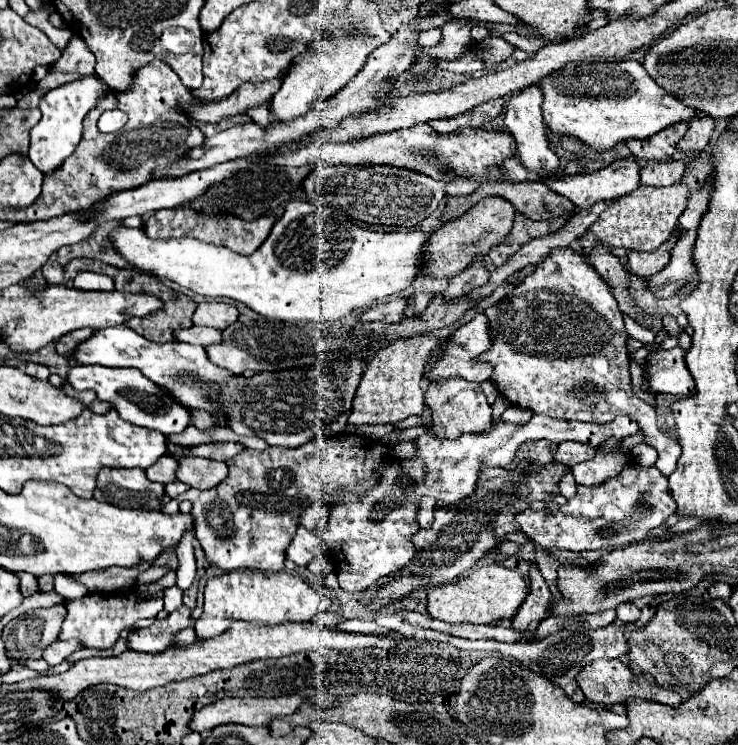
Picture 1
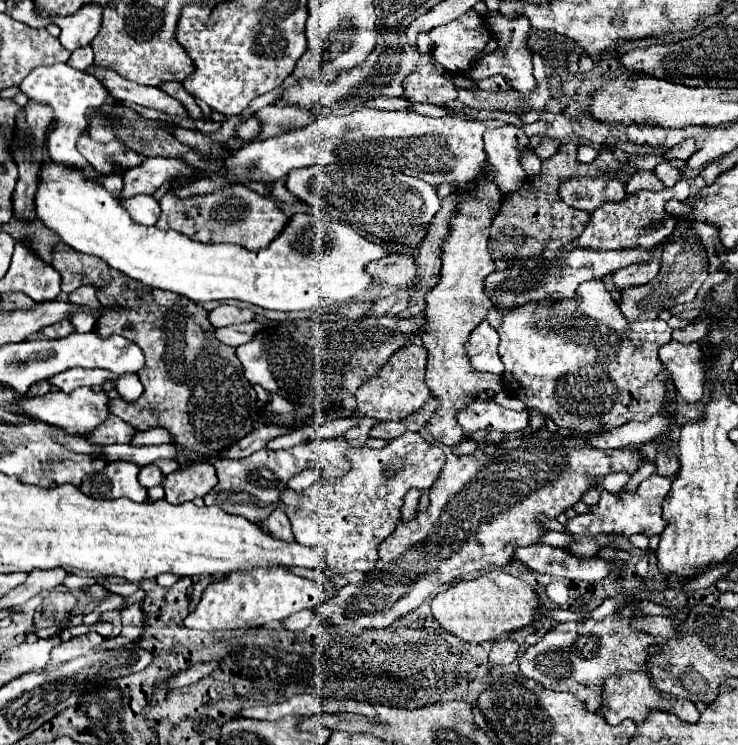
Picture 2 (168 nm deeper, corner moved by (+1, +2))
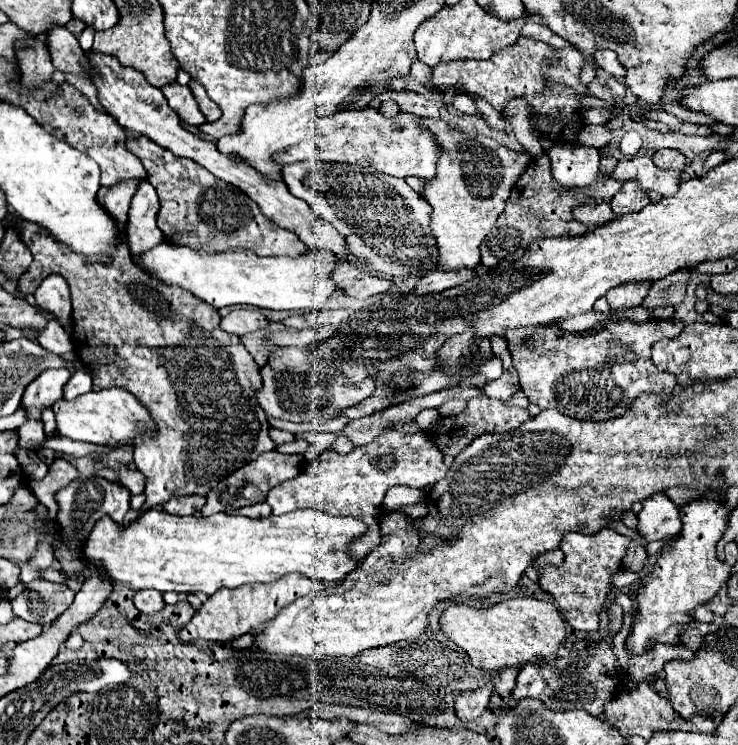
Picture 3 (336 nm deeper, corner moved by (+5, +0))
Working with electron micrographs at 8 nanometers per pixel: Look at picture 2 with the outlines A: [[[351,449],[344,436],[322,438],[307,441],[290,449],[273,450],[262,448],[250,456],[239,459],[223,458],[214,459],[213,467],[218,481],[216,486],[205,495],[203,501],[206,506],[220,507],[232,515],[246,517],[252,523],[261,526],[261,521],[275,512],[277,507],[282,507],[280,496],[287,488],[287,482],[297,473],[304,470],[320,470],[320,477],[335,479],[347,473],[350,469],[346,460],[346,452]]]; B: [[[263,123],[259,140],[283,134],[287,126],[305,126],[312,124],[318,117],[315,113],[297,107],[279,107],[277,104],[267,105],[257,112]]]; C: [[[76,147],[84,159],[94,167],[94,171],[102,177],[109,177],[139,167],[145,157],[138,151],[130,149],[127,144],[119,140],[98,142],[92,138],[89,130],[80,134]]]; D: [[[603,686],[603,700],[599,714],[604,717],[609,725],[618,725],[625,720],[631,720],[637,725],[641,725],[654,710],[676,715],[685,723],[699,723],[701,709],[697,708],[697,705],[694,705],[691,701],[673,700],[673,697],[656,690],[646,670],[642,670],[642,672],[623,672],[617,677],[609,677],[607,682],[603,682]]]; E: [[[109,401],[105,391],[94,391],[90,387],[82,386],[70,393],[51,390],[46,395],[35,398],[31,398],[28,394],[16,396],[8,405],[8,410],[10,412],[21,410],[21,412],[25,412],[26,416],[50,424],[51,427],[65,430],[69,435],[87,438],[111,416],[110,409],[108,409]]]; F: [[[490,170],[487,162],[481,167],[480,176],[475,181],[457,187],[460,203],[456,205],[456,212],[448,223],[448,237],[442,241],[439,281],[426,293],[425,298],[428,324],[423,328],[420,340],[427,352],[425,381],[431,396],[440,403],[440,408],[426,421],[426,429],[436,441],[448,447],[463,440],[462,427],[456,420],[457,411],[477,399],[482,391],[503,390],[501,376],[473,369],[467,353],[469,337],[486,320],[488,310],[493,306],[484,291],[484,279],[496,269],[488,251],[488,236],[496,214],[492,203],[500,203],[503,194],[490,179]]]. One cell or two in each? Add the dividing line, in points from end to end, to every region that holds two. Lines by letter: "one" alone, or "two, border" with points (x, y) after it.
A: one
B: one
C: one
D: one
E: one
F: one

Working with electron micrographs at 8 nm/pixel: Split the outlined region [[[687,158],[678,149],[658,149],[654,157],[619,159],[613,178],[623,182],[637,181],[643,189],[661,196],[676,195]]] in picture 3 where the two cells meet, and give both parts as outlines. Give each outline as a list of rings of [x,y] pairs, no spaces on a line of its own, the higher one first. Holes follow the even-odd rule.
[[[658,149],[651,159],[662,170],[684,170],[687,163],[686,156],[678,149]]]
[[[650,157],[619,159],[613,178],[623,182],[637,181],[643,189],[655,191],[661,196],[676,195],[679,191],[683,170],[659,169]]]

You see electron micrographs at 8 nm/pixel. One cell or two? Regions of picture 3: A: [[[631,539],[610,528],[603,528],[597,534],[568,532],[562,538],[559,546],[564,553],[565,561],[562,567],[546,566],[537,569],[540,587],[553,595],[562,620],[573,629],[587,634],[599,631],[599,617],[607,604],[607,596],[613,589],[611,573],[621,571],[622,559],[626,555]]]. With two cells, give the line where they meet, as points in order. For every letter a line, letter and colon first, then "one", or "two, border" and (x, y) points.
A: one

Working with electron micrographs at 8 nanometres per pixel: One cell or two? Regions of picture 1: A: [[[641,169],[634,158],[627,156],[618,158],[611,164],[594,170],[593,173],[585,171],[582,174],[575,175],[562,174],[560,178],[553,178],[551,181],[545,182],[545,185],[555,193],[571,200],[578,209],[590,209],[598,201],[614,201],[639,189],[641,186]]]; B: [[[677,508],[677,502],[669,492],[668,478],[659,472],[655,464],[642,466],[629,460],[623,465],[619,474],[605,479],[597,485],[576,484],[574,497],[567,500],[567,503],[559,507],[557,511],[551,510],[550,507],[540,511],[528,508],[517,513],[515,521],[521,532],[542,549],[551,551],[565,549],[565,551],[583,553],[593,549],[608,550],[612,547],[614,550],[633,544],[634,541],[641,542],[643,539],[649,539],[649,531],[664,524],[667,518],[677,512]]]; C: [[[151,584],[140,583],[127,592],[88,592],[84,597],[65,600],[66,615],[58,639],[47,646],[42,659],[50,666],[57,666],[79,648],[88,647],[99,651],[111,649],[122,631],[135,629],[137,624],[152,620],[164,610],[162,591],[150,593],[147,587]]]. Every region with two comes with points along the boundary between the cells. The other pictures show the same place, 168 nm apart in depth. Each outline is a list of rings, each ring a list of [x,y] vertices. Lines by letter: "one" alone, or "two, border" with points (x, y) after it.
A: one
B: one
C: two, border (58, 638), (61, 640), (74, 639), (80, 647)

